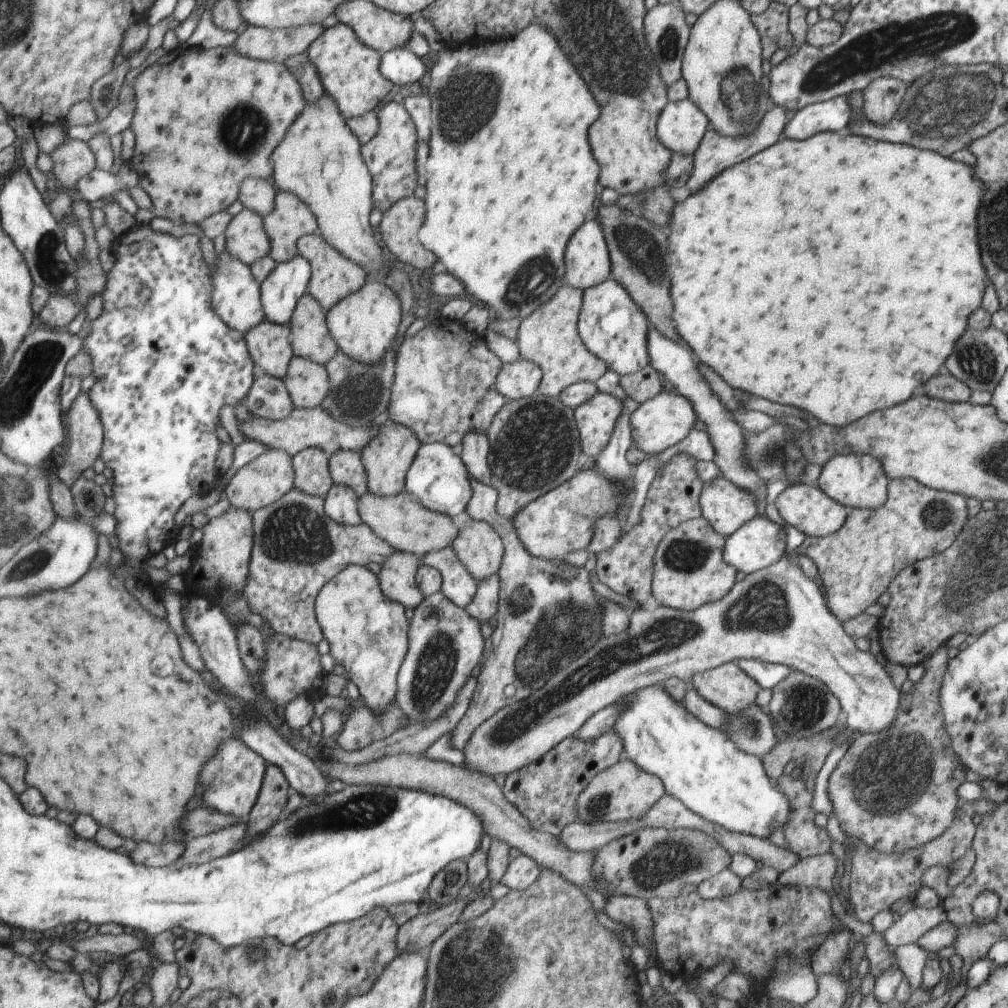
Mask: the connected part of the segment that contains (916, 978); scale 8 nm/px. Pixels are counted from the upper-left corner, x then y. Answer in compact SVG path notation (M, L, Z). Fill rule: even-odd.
M917 943L900 945L895 948L895 958L902 976L907 980L911 993L921 985L927 952Z

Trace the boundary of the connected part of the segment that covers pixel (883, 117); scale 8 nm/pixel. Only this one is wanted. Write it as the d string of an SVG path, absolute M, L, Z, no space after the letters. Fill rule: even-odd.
M877 78L862 90L864 117L885 126L891 118L895 118L905 96L907 84L894 78Z

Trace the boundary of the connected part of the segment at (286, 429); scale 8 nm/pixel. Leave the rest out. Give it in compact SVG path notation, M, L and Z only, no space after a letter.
M323 406L313 410L307 408L295 407L291 416L285 420L267 420L252 416L248 422L240 422L239 428L247 439L259 440L265 446L271 449L282 449L288 452L289 455L295 457L303 450L309 448L321 448L329 457L333 454L340 453L341 450L361 450L368 445L376 436L371 436L371 424L363 424L363 426L349 426L341 420L335 420L333 414L329 414Z

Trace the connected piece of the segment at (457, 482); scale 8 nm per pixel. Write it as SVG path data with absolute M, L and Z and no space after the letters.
M427 443L419 446L407 470L404 491L421 506L440 514L447 514L451 518L463 512L472 497L471 479L467 468L461 463L460 456L453 454L453 450L442 443Z

